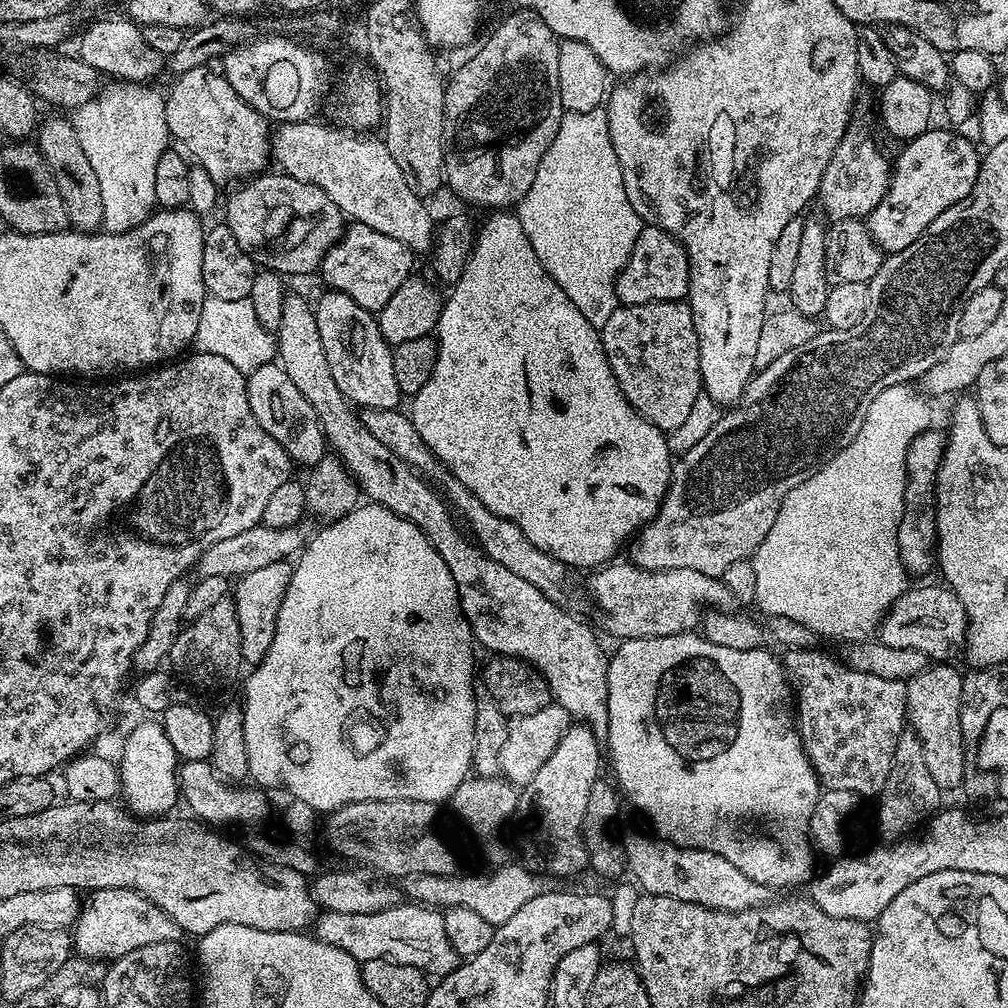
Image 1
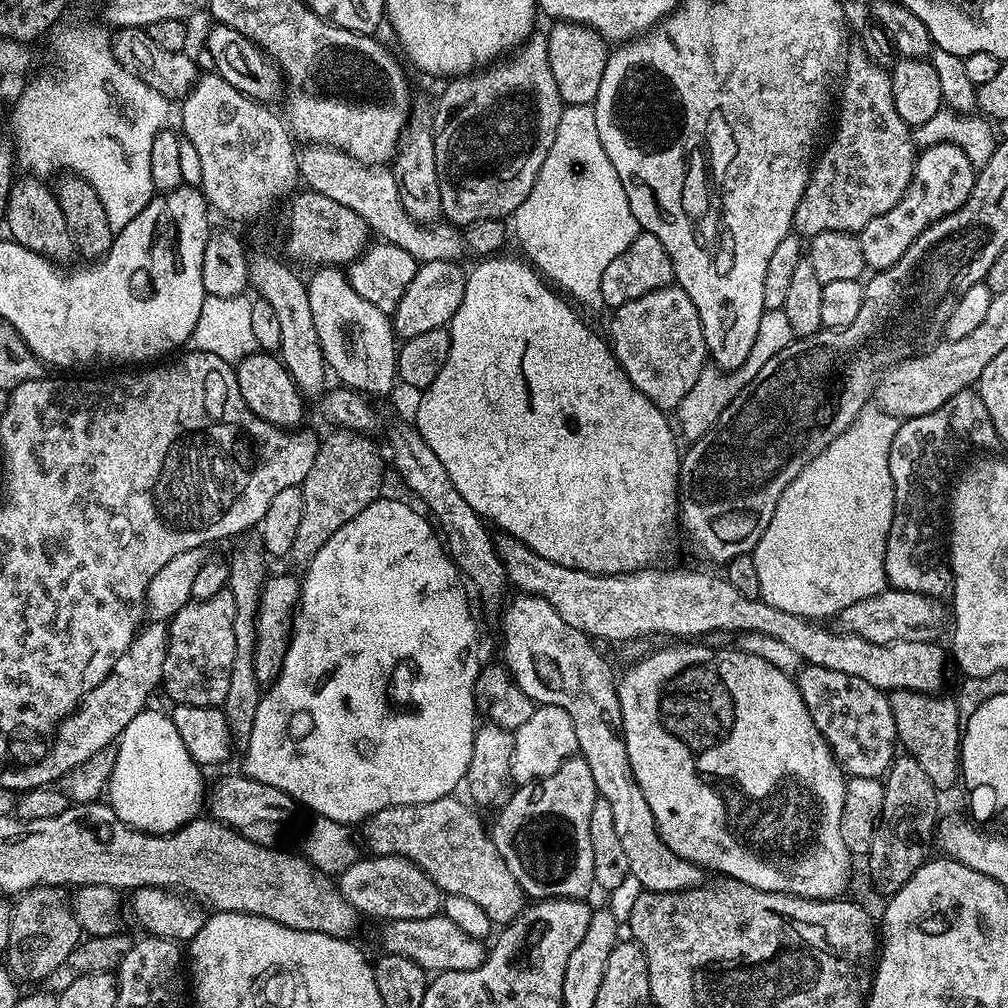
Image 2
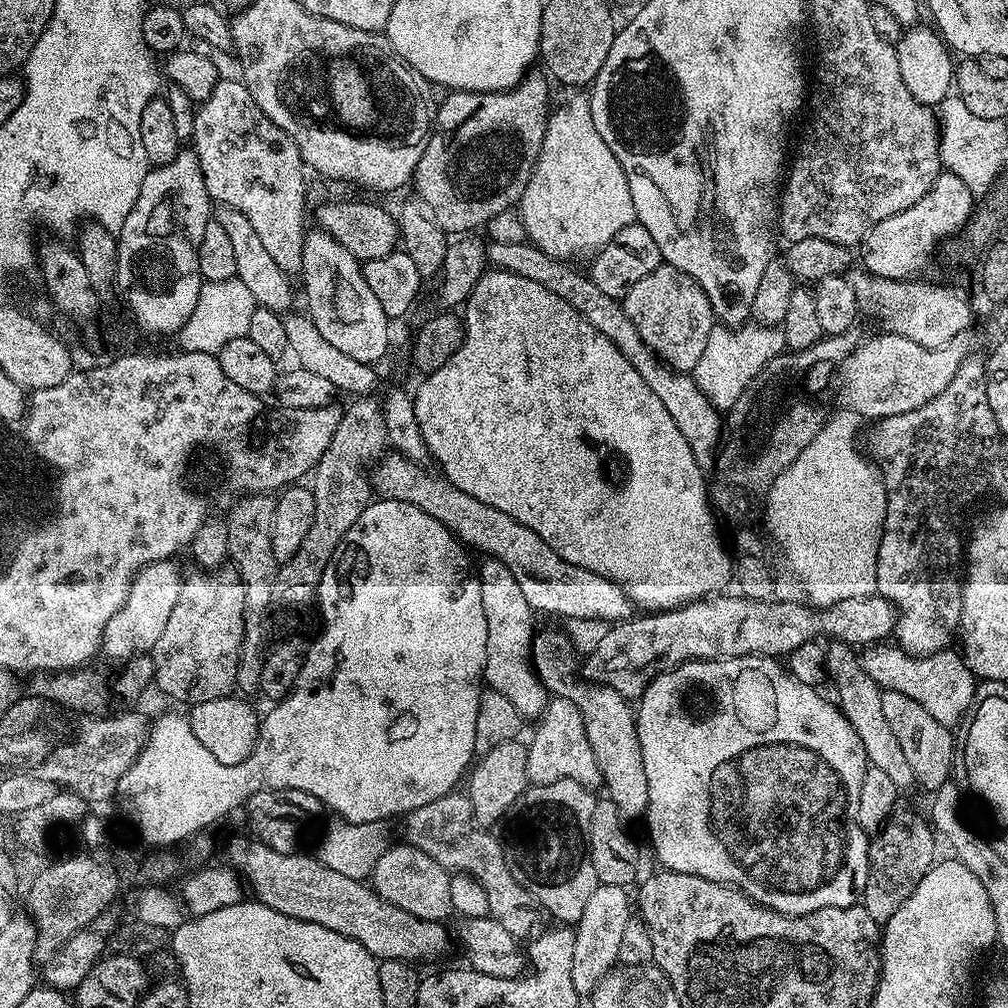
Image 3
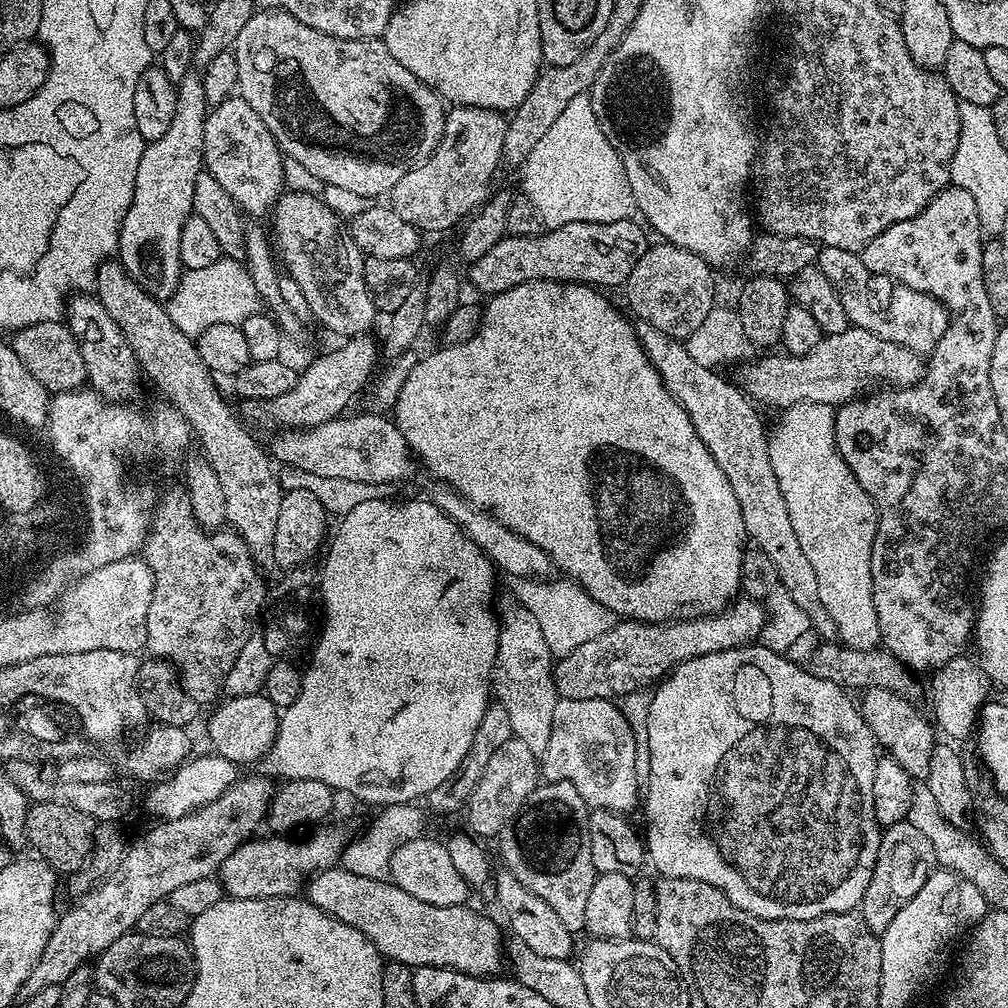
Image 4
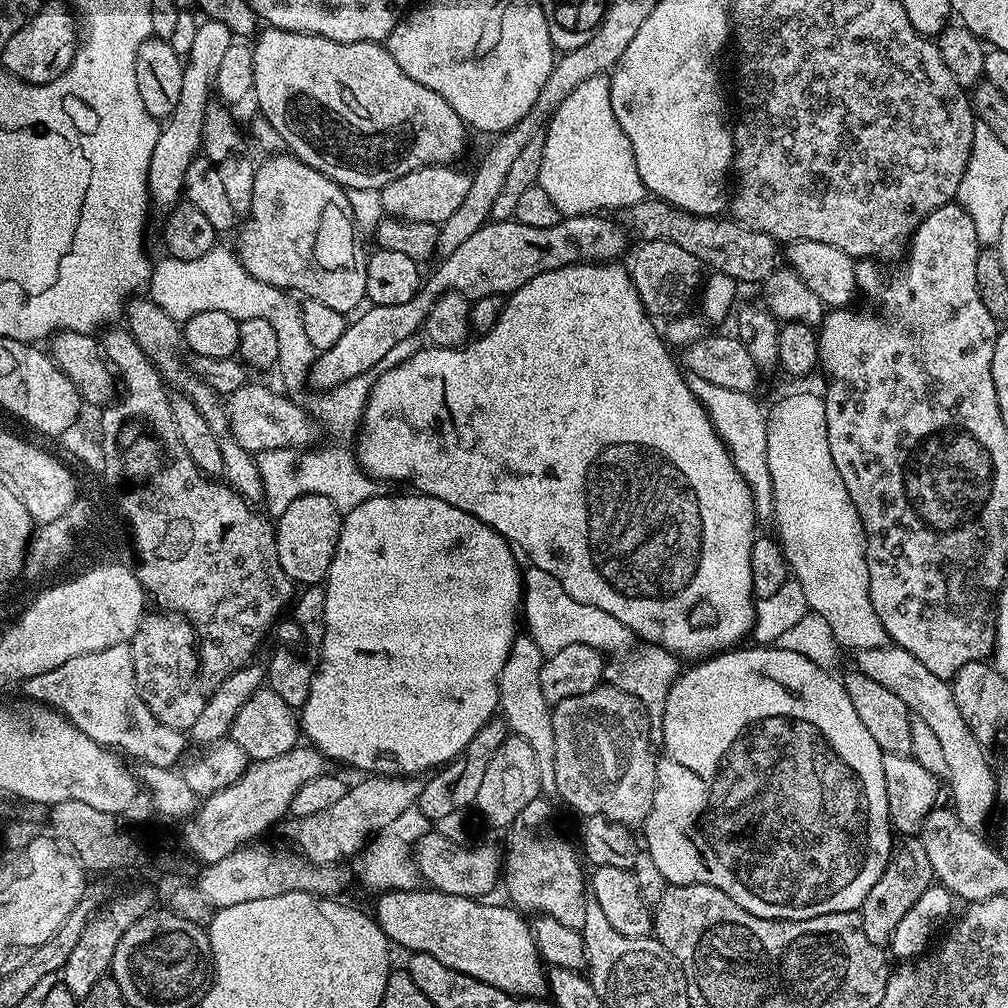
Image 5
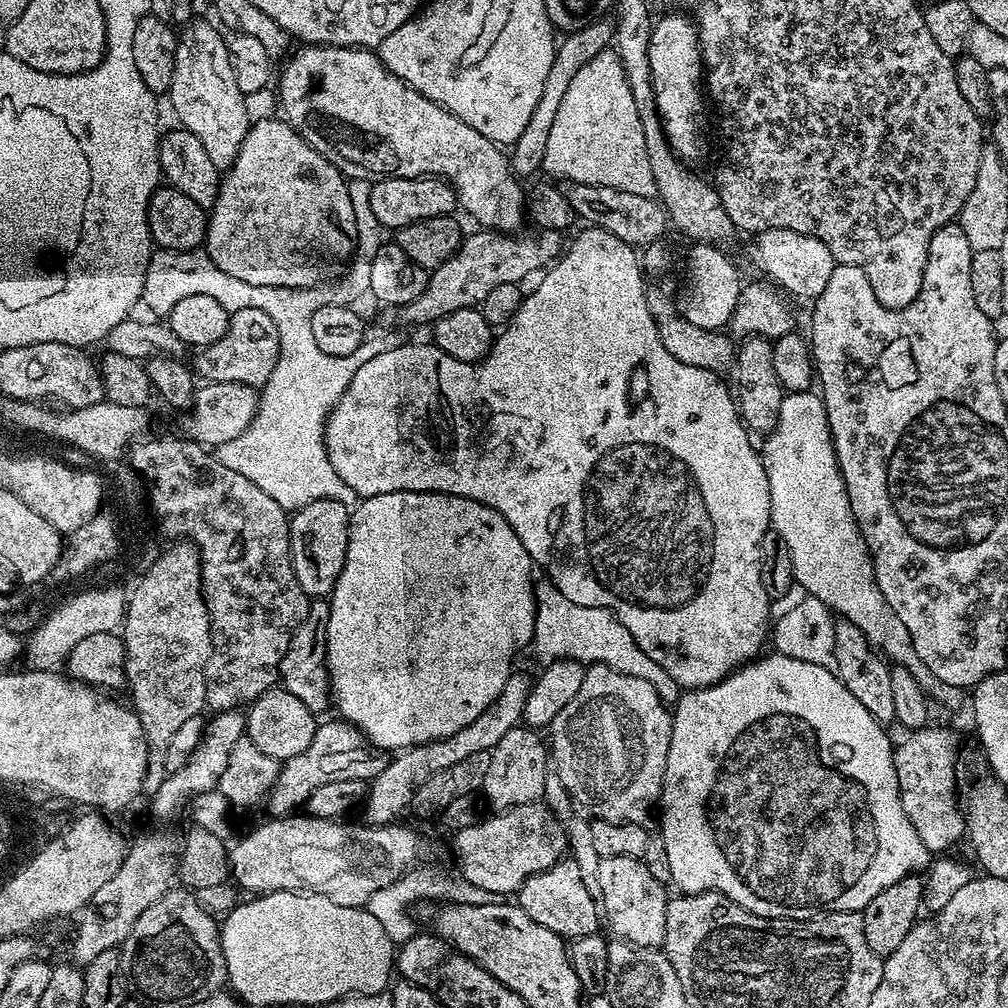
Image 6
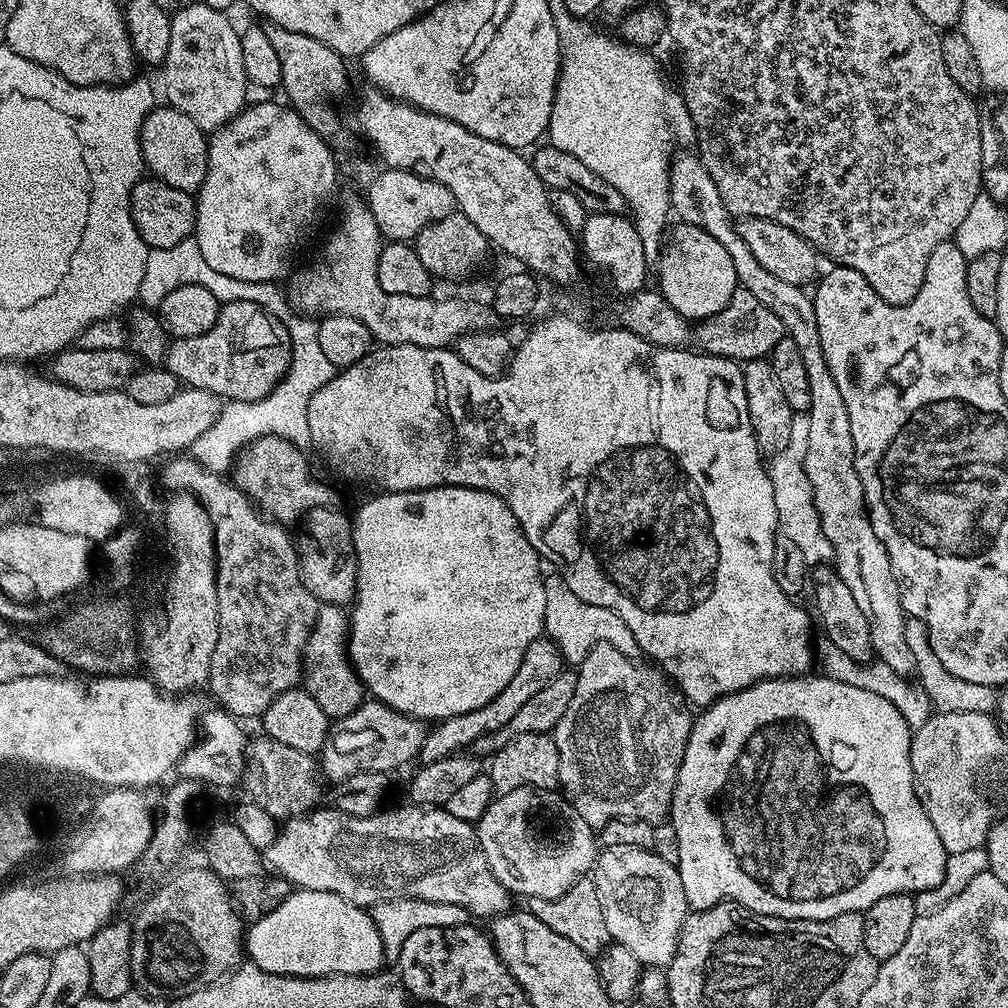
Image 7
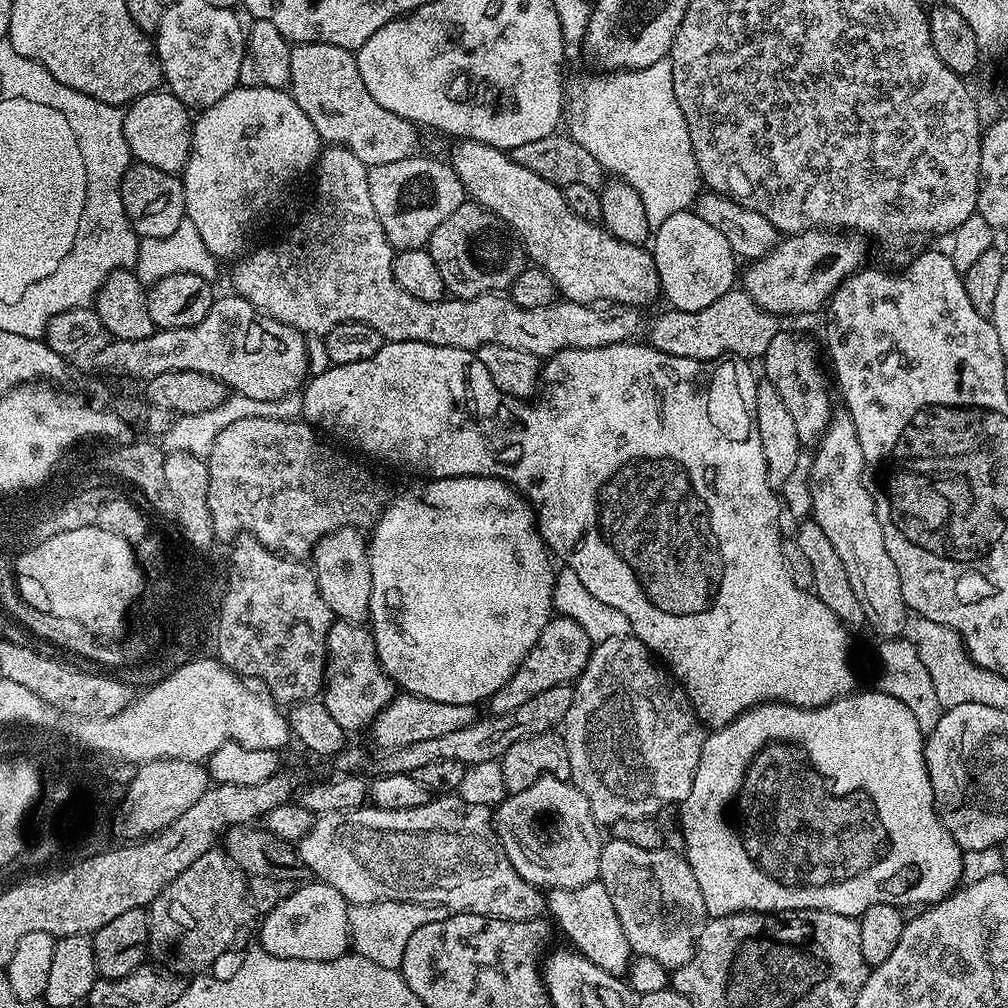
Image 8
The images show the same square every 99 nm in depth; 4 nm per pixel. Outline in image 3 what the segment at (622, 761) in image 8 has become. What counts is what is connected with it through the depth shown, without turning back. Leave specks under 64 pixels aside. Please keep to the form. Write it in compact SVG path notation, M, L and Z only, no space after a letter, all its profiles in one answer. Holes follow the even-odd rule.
M559 698L549 699L543 714L535 721L532 741L527 741L526 774L529 785L549 784L559 780L573 780L592 790L601 783L598 762L586 738L586 726L578 706Z

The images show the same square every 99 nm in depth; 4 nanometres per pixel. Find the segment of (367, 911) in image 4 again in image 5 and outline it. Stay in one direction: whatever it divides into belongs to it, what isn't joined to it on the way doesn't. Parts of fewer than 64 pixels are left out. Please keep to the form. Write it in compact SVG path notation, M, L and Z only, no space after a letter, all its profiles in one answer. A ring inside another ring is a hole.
M415 887L409 892L382 892L375 897L374 919L393 945L401 944L408 948L409 953L429 952L438 958L438 962L442 962L442 966L450 966L450 970L458 970L517 998L540 998L548 992L546 968L532 937L532 925L527 919L523 920L525 917L515 907L484 904L488 902L480 898L455 896L435 890L420 891L419 887Z

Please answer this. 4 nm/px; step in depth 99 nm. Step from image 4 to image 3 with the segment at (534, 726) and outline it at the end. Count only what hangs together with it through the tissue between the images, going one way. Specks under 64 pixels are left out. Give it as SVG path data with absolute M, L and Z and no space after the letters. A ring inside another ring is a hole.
M491 558L481 559L478 564L482 614L486 614L486 662L483 683L488 688L498 690L518 710L525 721L532 722L544 712L550 693L532 669L532 637L538 631L537 617L530 602L526 602L514 574L502 566L502 562Z

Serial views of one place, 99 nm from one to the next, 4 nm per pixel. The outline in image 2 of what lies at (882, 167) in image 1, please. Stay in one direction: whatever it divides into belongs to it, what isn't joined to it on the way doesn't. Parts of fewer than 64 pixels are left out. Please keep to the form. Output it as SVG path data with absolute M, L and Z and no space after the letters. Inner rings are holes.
M867 54L859 55L849 55L848 69L844 71L842 91L838 96L840 117L836 120L836 133L833 134L828 149L819 153L812 167L812 176L802 194L802 202L798 202L798 210L792 219L793 229L804 238L823 232L860 233L866 222L874 222L878 214L886 214L886 210L894 210L894 206L898 206L916 169L918 147L913 140L913 129L895 109L891 75Z

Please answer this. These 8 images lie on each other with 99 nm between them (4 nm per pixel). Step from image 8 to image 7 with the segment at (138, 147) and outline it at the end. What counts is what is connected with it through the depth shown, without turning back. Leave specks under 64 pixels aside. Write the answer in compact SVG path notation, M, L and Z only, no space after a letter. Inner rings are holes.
M156 106L142 122L140 142L144 167L155 179L166 182L166 186L195 194L206 178L209 137L182 110L163 107Z

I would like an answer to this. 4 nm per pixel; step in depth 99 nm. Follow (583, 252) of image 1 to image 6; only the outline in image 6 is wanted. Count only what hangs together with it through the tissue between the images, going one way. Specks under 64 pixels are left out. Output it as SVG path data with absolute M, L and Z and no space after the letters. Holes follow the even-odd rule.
M615 51L599 52L582 66L582 70L578 70L578 74L574 74L558 105L554 127L546 141L543 171L561 176L564 182L597 184L626 190L626 194L656 196L638 106Z

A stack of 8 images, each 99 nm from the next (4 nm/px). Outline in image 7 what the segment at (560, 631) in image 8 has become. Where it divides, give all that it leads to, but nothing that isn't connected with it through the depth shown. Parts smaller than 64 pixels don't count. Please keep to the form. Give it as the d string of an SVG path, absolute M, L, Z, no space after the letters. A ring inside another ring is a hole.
M541 638L530 642L526 654L522 654L522 666L518 666L518 671L514 673L514 678L510 678L506 690L490 698L490 702L486 702L486 706L478 710L470 710L466 714L458 714L454 718L441 720L431 725L422 742L422 750L418 757L419 763L430 764L438 762L440 758L463 753L471 749L472 744L478 738L502 730L502 726L506 726L506 722L510 722L510 718L518 714L518 709L525 702L530 702L530 698L538 694L538 690L543 690L547 684L554 682L554 678L558 678L558 674L565 671L565 668L564 657L560 655L560 651L556 649L556 645L550 639Z

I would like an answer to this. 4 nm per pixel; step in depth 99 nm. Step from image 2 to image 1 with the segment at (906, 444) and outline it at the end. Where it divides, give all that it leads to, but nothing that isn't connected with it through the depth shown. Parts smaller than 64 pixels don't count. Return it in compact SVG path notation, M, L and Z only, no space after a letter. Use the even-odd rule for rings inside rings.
M929 430L912 439L906 454L906 490L904 509L896 531L896 553L900 556L900 568L912 576L924 576L938 564L936 539L936 475L944 457L946 436L943 431Z

